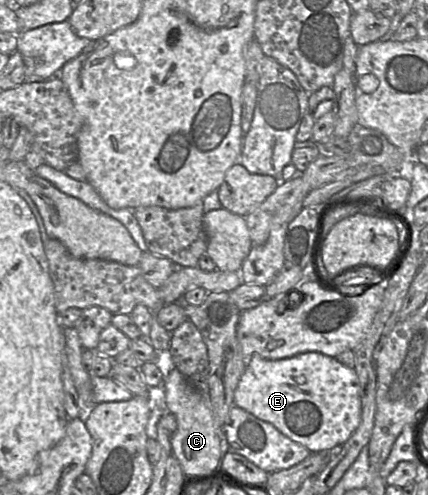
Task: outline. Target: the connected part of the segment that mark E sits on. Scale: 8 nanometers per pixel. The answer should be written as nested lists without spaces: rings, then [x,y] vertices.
[[[320,352],[268,360],[254,354],[234,392],[234,405],[271,423],[291,440],[311,452],[334,452],[361,421],[361,397],[357,373]]]

